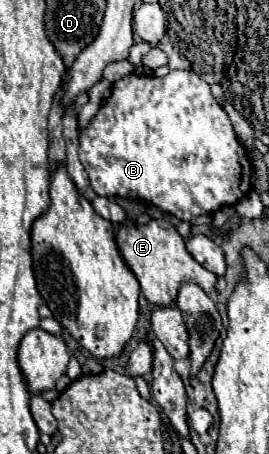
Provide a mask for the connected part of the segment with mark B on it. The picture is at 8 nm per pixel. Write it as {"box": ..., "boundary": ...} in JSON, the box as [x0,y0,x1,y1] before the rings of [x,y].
{"box":[80,71,250,221],"boundary":[[[170,71],[166,77],[142,77],[142,75],[132,73],[132,75],[126,75],[124,79],[116,81],[112,85],[110,103],[106,101],[98,109],[92,123],[80,133],[80,163],[84,165],[84,169],[90,177],[90,187],[94,189],[96,195],[102,195],[102,197],[130,197],[130,195],[136,195],[136,199],[148,201],[148,203],[160,207],[164,213],[174,215],[180,221],[190,221],[198,215],[216,213],[224,205],[238,203],[246,195],[246,191],[250,191],[250,161],[246,157],[246,149],[244,149],[244,145],[240,145],[228,115],[224,113],[224,109],[212,97],[210,85],[192,71]]]}

